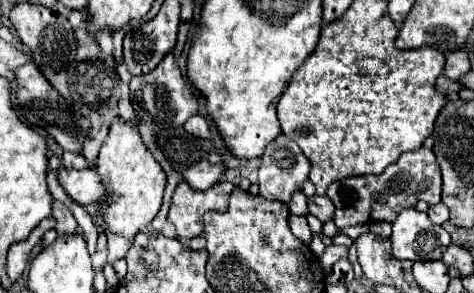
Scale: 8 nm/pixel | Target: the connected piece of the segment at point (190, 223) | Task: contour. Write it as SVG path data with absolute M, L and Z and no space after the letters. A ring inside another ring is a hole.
M181 181L173 193L173 203L169 209L169 221L177 229L177 237L193 239L203 233L203 213L205 211L227 211L229 195L233 191L233 183L217 183L207 191L191 189L185 181Z

